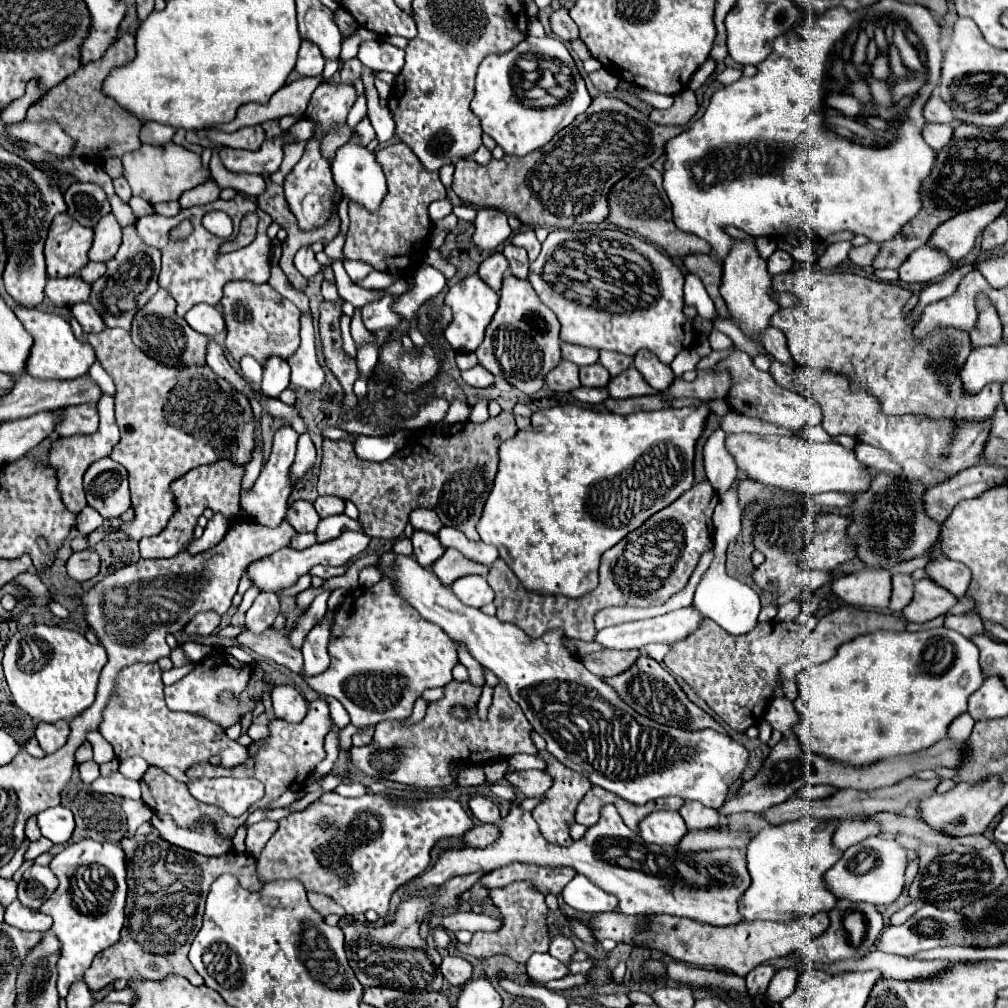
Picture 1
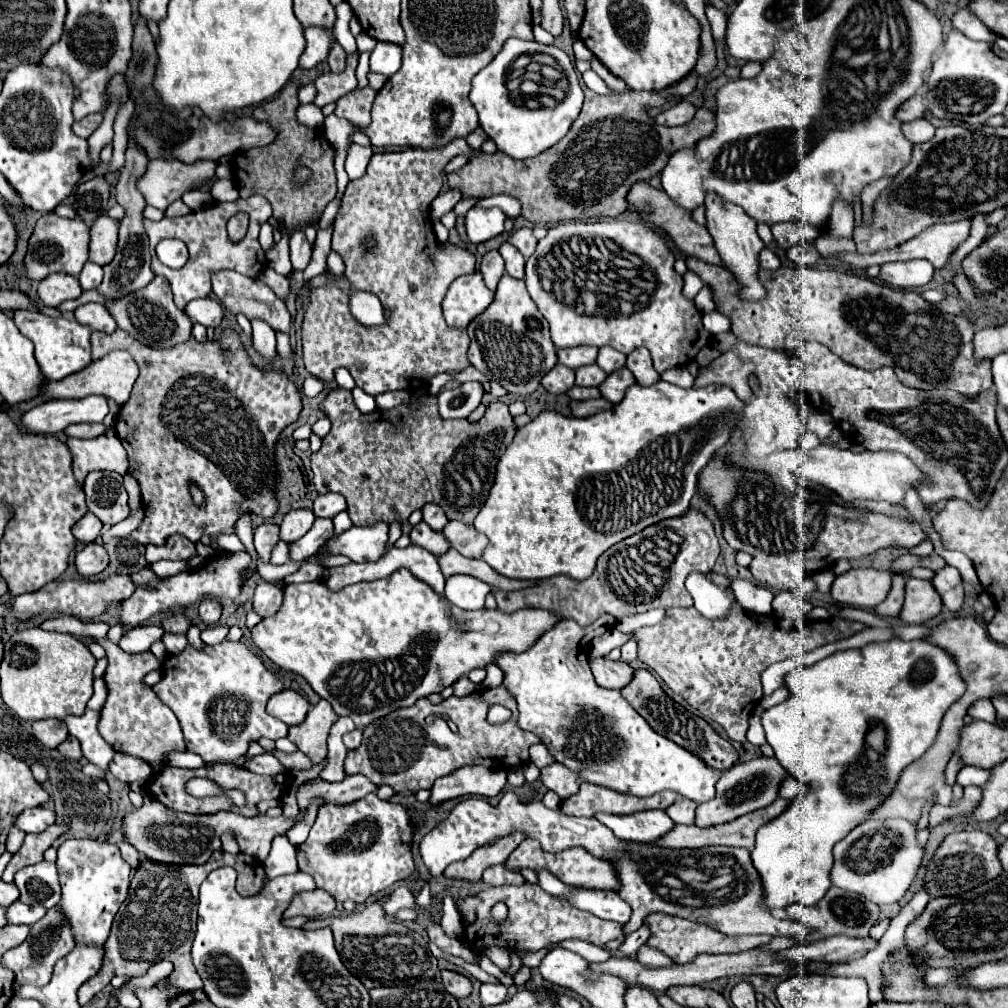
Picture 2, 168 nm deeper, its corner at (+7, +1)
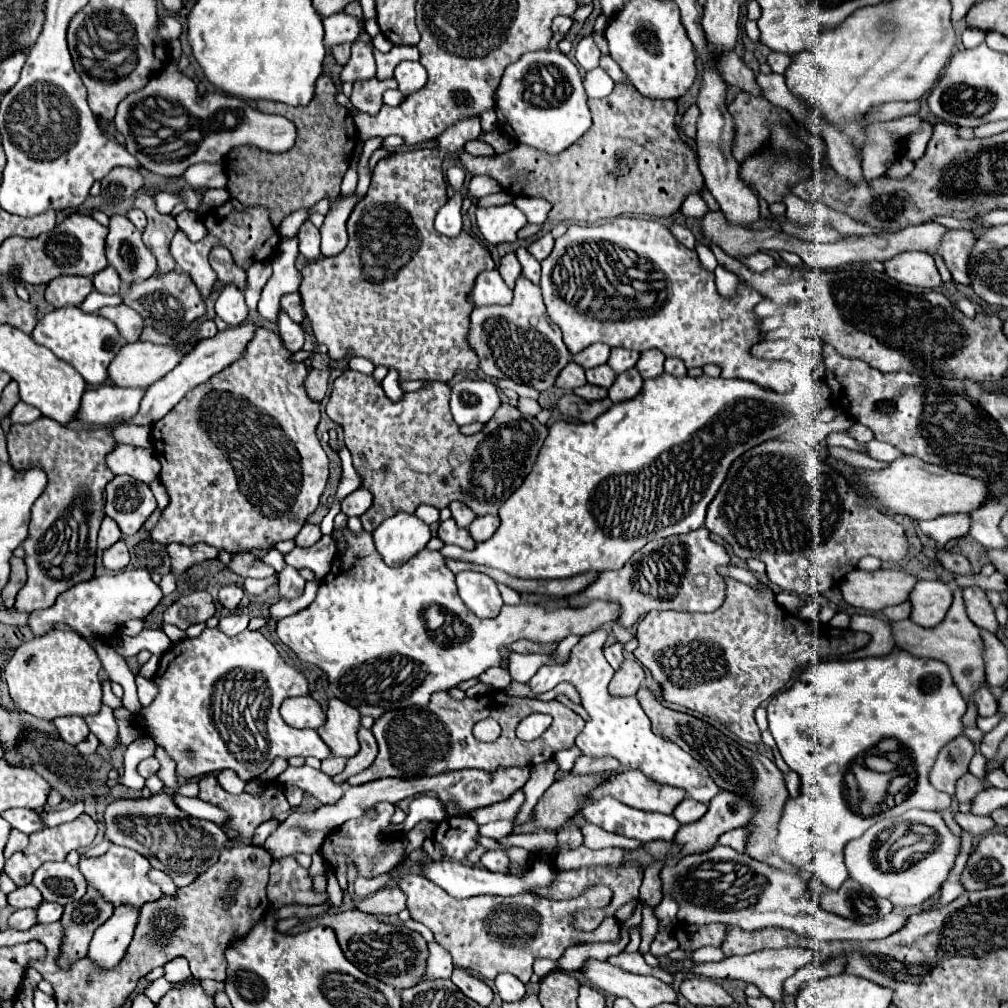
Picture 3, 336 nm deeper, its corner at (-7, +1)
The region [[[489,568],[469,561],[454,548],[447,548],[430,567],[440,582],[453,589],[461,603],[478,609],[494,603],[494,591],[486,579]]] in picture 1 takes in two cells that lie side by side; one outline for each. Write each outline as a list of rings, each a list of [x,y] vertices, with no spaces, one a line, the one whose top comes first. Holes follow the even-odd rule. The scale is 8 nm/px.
[[[447,548],[430,567],[440,582],[446,583],[449,587],[462,576],[486,576],[489,568],[490,566],[479,565],[477,562],[469,561],[454,548]]]
[[[462,576],[450,588],[466,606],[481,609],[486,604],[494,603],[494,591],[487,583],[486,576]]]

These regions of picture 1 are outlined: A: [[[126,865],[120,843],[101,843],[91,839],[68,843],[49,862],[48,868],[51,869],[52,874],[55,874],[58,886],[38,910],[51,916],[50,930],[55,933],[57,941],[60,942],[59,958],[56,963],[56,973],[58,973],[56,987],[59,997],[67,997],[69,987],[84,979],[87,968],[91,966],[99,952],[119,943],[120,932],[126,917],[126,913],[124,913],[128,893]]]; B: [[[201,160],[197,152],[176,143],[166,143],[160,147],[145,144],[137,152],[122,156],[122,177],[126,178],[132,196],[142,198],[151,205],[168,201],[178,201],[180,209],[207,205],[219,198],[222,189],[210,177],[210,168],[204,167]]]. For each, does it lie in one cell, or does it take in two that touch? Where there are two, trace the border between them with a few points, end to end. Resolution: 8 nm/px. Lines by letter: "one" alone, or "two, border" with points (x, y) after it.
A: one
B: two, border (210, 177), (186, 189), (179, 196), (178, 201)

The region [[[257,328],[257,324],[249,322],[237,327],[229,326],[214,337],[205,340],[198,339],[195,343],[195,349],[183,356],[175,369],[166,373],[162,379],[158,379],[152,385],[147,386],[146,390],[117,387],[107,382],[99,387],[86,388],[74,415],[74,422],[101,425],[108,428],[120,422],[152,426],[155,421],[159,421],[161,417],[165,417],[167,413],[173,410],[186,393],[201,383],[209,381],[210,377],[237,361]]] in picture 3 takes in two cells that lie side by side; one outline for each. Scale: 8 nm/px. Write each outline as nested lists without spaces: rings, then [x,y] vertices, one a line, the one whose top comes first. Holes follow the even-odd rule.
[[[249,322],[245,325],[240,324],[237,327],[229,326],[225,331],[217,333],[214,337],[205,340],[198,339],[195,343],[195,349],[183,356],[175,369],[166,373],[166,376],[162,379],[158,379],[152,385],[147,386],[138,413],[133,419],[129,420],[129,423],[152,426],[155,421],[165,417],[185,397],[186,393],[189,393],[201,383],[209,381],[210,377],[237,361],[257,328],[257,324]]]
[[[103,383],[99,387],[86,388],[74,415],[74,422],[111,427],[129,422],[137,415],[144,389],[122,388]]]

